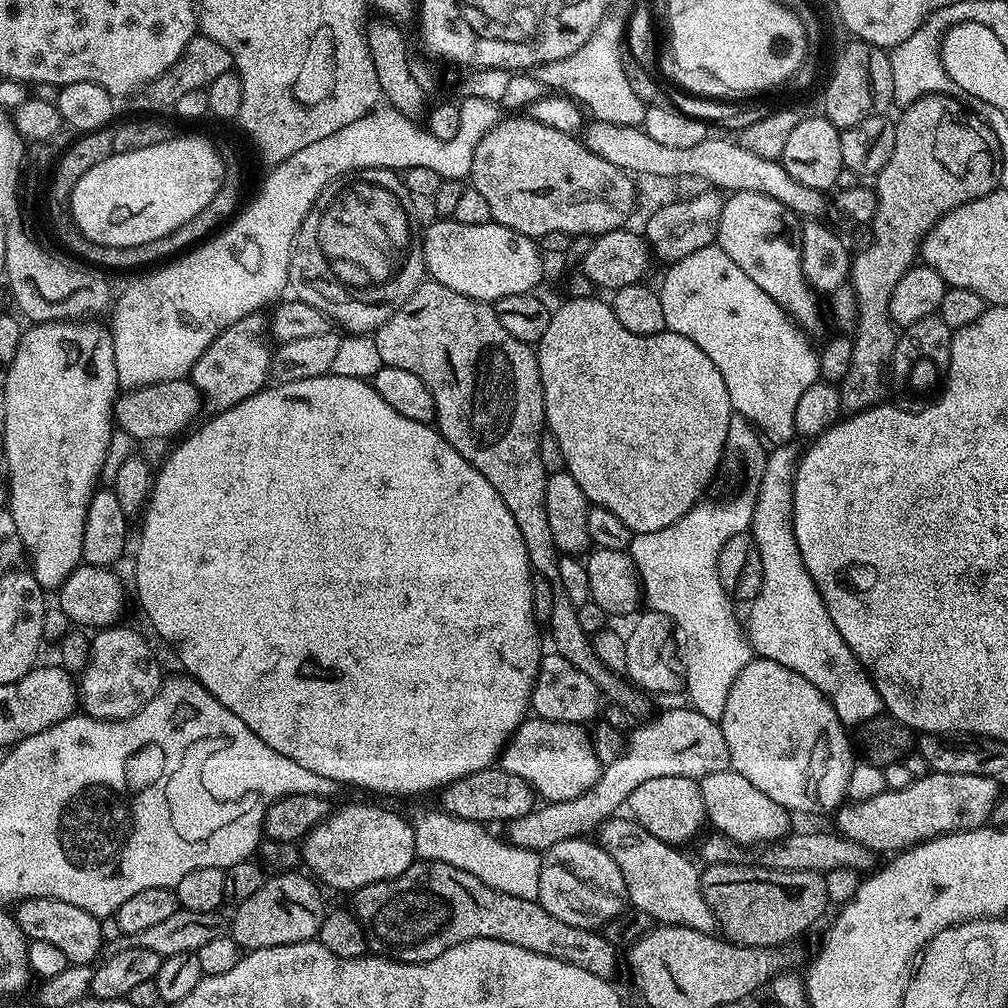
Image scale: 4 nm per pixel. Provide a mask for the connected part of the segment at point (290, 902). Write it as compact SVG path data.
M300 870L269 875L253 896L235 905L232 920L230 916L230 934L244 950L315 941L326 911L319 890L317 881Z

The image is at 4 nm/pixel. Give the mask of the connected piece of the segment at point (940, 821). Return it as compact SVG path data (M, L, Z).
M930 771L926 776L913 779L906 790L885 790L868 801L861 803L848 802L835 813L835 827L840 835L866 846L877 854L899 854L907 849L915 848L918 844L925 844L935 836L944 836L947 832L968 832L971 828L979 828L989 823L992 808L995 807L1001 795L997 777L975 776L974 774L942 774Z

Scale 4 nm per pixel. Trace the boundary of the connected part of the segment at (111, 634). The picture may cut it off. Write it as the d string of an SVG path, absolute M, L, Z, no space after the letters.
M124 627L102 628L91 637L90 658L78 680L83 711L99 720L125 720L138 714L158 694L162 683L160 664L151 646L134 629Z

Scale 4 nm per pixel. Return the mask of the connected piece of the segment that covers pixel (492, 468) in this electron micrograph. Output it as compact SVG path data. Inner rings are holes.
M431 278L416 287L414 294L410 294L391 318L376 329L374 337L383 366L398 366L398 370L414 374L426 385L426 390L430 390L436 407L435 427L444 440L450 442L450 446L458 450L458 454L462 454L494 490L498 490L498 498L506 502L506 510L510 510L514 522L518 522L518 534L522 534L522 542L526 542L528 561L534 566L544 563L555 566L562 554L554 546L550 521L546 519L549 473L545 472L540 457L540 437L544 435L546 425L535 351L506 334L491 303L466 298L466 294L458 294L458 290L450 290Z

